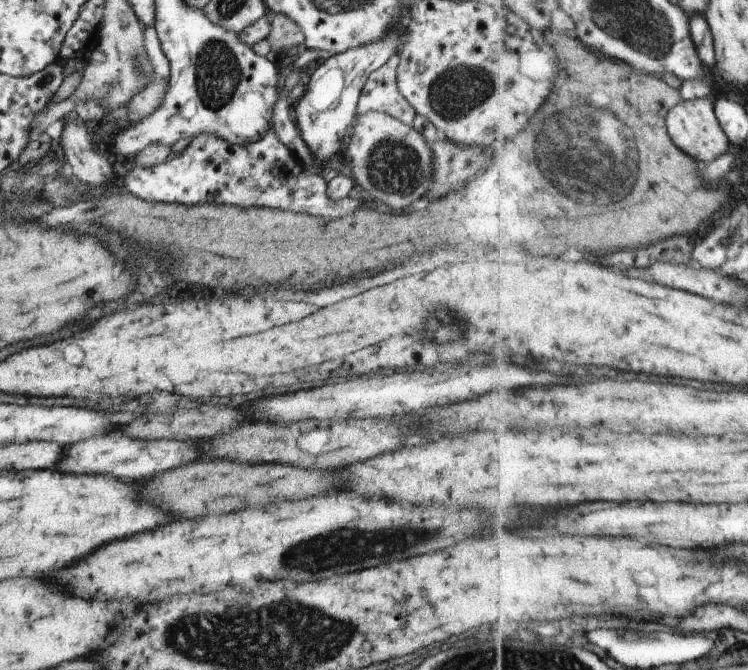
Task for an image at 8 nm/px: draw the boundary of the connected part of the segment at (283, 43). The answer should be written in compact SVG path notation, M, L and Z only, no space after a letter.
M274 13L271 14L270 31L265 39L270 50L276 50L278 54L281 50L300 47L299 44L304 41L304 36L299 26L295 26L284 14Z

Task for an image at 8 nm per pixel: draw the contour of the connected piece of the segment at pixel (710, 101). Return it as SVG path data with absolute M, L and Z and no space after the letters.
M714 97L683 101L669 111L666 116L666 123L674 143L696 161L714 161L720 156L726 155L729 146L731 146L730 138L716 115Z

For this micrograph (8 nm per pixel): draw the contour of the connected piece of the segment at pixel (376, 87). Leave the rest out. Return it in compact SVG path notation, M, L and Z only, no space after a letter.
M395 52L384 62L383 66L371 72L356 102L356 116L369 111L377 111L410 126L416 112L399 94L396 87L396 68L399 59L398 52Z

